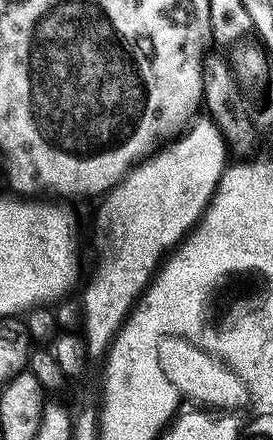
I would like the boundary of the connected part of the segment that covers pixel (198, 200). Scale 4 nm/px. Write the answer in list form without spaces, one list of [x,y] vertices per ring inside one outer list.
[[[195,118],[177,138],[167,142],[153,155],[137,163],[101,200],[103,203],[98,211],[98,228],[94,231],[94,243],[98,246],[98,260],[94,263],[94,276],[90,280],[89,278],[85,280],[86,288],[84,283],[81,288],[82,296],[80,296],[81,326],[86,327],[84,338],[87,356],[102,357],[109,352],[110,344],[121,331],[123,323],[134,310],[140,296],[150,286],[150,280],[154,278],[168,249],[177,247],[201,223],[207,207],[214,200],[218,183],[221,182],[222,174],[228,166],[228,160],[226,160],[228,148],[226,139],[213,118],[202,118]]]

